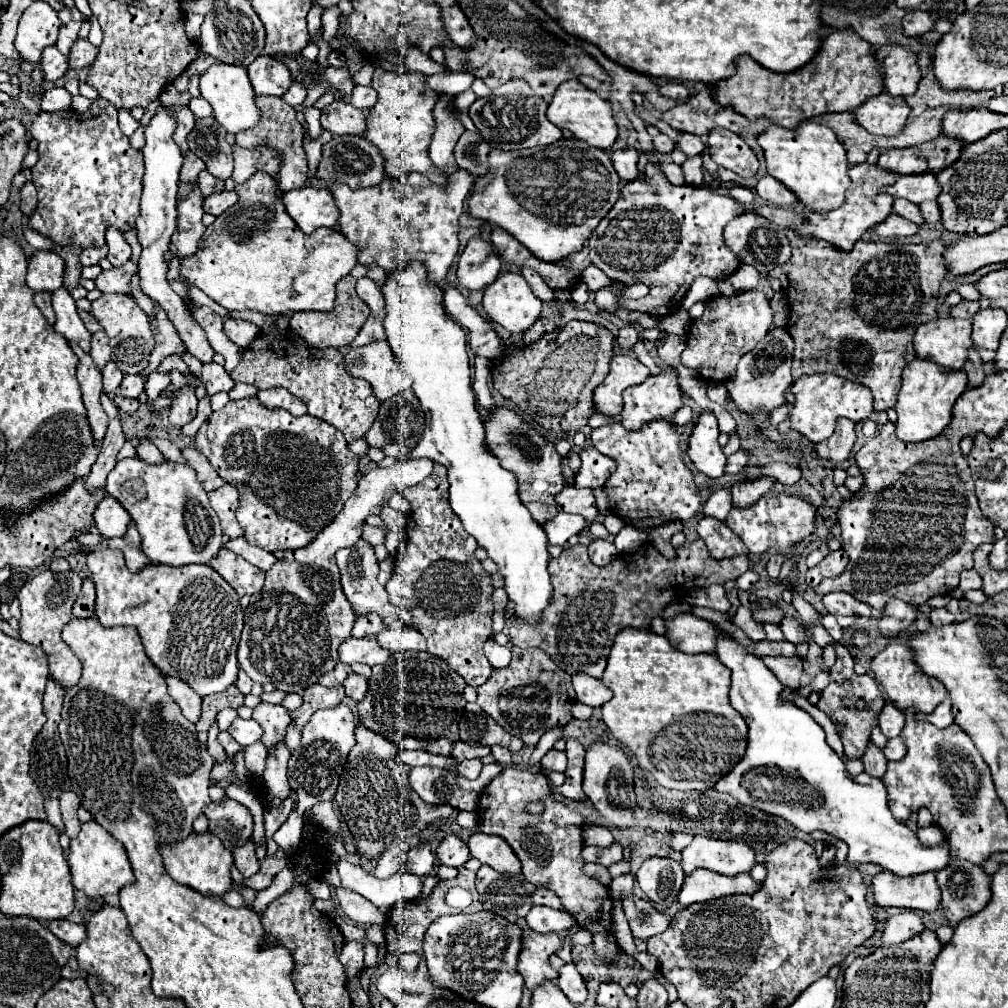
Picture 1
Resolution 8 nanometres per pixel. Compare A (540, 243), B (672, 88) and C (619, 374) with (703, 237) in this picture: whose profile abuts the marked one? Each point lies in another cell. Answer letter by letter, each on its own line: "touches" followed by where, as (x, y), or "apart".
A: touches (605, 214)
B: apart
C: apart

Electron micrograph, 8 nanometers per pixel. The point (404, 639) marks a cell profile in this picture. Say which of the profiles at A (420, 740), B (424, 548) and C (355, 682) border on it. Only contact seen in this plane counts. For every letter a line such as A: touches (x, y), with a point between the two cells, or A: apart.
A: touches (410, 649)
B: touches (423, 636)
C: apart

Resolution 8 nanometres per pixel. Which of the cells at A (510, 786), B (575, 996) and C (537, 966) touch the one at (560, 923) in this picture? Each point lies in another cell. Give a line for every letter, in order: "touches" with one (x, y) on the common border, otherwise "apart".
A: touches (570, 916)
B: apart
C: touches (545, 933)

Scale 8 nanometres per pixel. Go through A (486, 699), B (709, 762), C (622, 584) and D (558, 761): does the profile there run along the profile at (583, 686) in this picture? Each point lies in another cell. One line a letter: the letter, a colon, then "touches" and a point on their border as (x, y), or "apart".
A: touches (573, 687)
B: touches (609, 689)
C: touches (586, 673)
D: apart

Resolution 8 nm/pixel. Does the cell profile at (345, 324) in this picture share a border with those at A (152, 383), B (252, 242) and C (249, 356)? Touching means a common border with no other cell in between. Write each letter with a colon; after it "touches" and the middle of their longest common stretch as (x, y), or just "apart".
A: apart
B: touches (315, 310)
C: touches (304, 341)

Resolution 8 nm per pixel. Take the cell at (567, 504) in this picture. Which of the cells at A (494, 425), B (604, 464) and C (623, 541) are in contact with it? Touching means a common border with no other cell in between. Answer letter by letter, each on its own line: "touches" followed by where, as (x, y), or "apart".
A: touches (554, 499)
B: touches (582, 488)
C: apart

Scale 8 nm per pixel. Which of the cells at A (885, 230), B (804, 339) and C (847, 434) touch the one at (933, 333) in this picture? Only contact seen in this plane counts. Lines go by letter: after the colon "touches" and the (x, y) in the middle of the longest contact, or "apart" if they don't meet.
A: apart
B: touches (915, 333)
C: apart

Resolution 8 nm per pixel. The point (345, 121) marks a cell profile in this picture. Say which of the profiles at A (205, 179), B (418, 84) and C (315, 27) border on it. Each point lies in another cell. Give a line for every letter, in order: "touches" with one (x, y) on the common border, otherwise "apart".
A: apart
B: touches (365, 123)
C: apart

